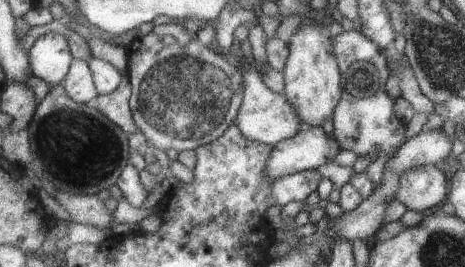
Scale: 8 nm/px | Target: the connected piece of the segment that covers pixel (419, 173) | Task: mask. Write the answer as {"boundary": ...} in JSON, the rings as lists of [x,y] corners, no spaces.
{"boundary":[[[426,164],[413,167],[409,171],[403,171],[399,175],[399,181],[397,181],[397,188],[393,197],[402,203],[406,210],[426,213],[445,203],[447,193],[448,182],[446,182],[445,175],[434,164]]]}

